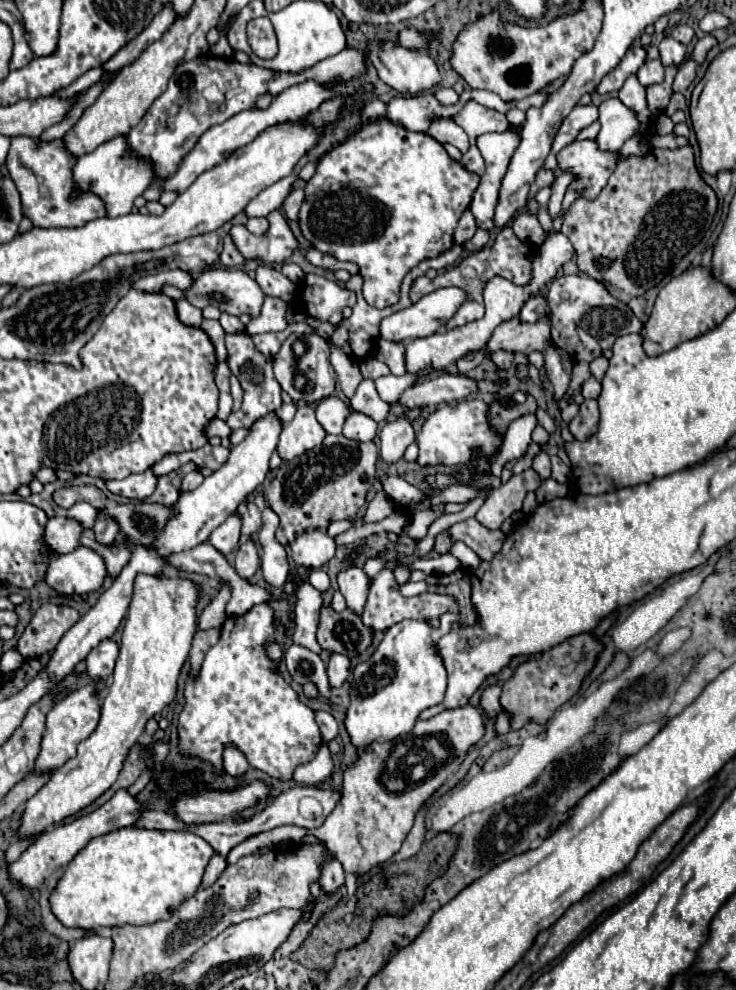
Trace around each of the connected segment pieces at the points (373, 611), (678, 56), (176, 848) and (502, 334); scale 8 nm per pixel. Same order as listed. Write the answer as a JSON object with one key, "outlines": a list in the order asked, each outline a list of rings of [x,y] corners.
{"outlines":[[[[384,568],[378,572],[378,576],[374,578],[374,582],[370,586],[370,594],[368,594],[368,602],[366,602],[364,612],[362,612],[362,620],[372,630],[380,632],[380,630],[388,630],[390,626],[394,626],[406,618],[428,620],[428,624],[436,624],[436,620],[440,620],[440,616],[446,612],[458,612],[458,604],[454,602],[454,598],[440,596],[440,594],[420,594],[420,596],[404,598],[400,594],[400,584],[396,582],[394,574]]],[[[664,38],[658,50],[660,50],[660,58],[664,66],[680,66],[688,56],[688,48],[674,38]]],[[[120,828],[96,836],[70,860],[50,894],[52,914],[64,926],[84,930],[164,920],[170,916],[168,908],[198,890],[212,854],[212,846],[192,832]]],[[[514,316],[512,320],[506,320],[494,330],[486,350],[490,354],[500,348],[510,352],[524,352],[524,354],[530,354],[534,350],[544,352],[552,344],[550,330],[552,330],[550,316],[540,318],[534,324],[522,322],[518,316]]]]}

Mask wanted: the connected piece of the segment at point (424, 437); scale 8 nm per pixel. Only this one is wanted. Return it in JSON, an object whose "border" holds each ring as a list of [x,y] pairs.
{"border":[[[474,398],[474,400],[462,400],[454,406],[444,404],[438,410],[434,410],[424,426],[418,432],[416,444],[420,448],[418,454],[418,462],[422,466],[436,466],[436,464],[444,464],[444,466],[462,466],[468,464],[470,458],[474,456],[474,448],[478,448],[482,454],[486,456],[494,456],[502,444],[502,440],[490,430],[488,420],[488,404]]]}

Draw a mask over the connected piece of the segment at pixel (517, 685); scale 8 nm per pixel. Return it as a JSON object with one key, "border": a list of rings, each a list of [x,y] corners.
{"border":[[[578,634],[554,646],[552,650],[544,652],[540,658],[520,664],[514,676],[502,686],[502,696],[500,696],[502,708],[514,716],[512,730],[524,726],[528,720],[546,724],[546,720],[554,714],[554,710],[578,692],[584,676],[596,664],[596,656],[600,654],[600,650],[602,644],[596,638],[592,638],[590,634]]]}

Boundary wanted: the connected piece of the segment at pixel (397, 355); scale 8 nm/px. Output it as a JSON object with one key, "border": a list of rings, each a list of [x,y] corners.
{"border":[[[378,338],[376,346],[374,346],[374,356],[378,360],[386,362],[394,376],[402,376],[406,372],[406,366],[404,366],[404,344],[402,342],[394,344],[394,342]]]}

